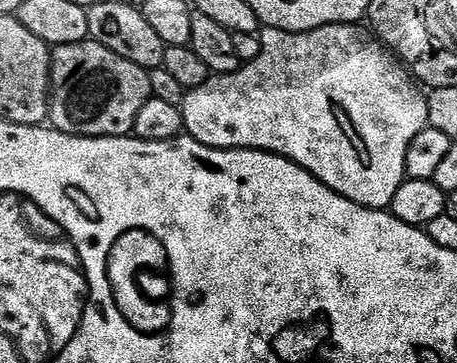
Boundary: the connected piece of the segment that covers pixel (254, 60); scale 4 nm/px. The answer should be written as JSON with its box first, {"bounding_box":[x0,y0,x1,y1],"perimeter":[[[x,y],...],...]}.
{"bounding_box":[181,24,429,210],"perimeter":[[[326,24],[323,28],[315,28],[311,32],[283,32],[282,30],[262,29],[259,34],[261,38],[261,51],[254,53],[249,61],[238,65],[234,74],[221,74],[210,76],[207,84],[188,91],[184,102],[181,103],[181,115],[185,121],[184,133],[188,137],[202,142],[216,150],[264,150],[267,154],[278,154],[280,158],[291,160],[299,164],[315,180],[327,184],[339,196],[351,200],[360,206],[366,206],[372,210],[389,210],[395,200],[395,192],[407,181],[405,173],[405,161],[407,160],[407,148],[411,148],[411,140],[419,136],[429,125],[427,120],[427,97],[422,87],[411,77],[404,65],[372,33],[361,31],[362,27],[357,24],[347,26],[335,26]]]}

